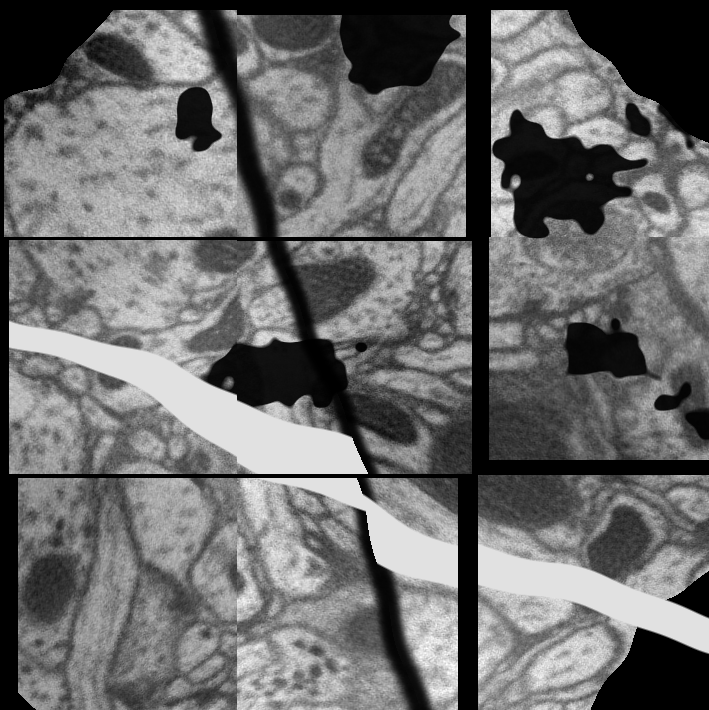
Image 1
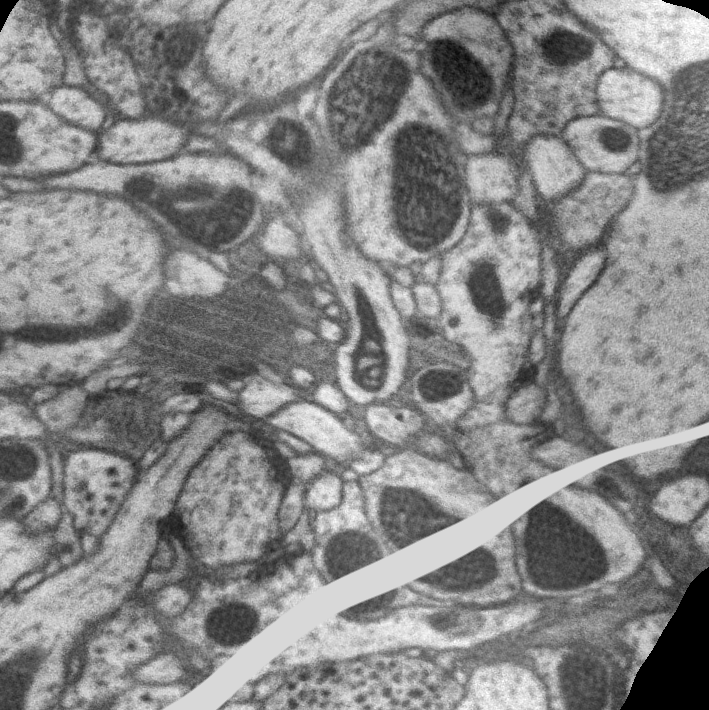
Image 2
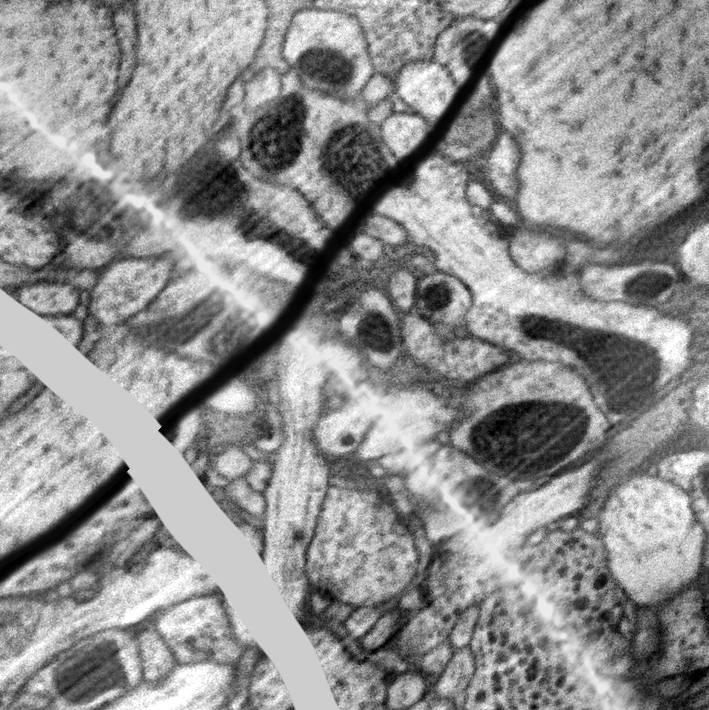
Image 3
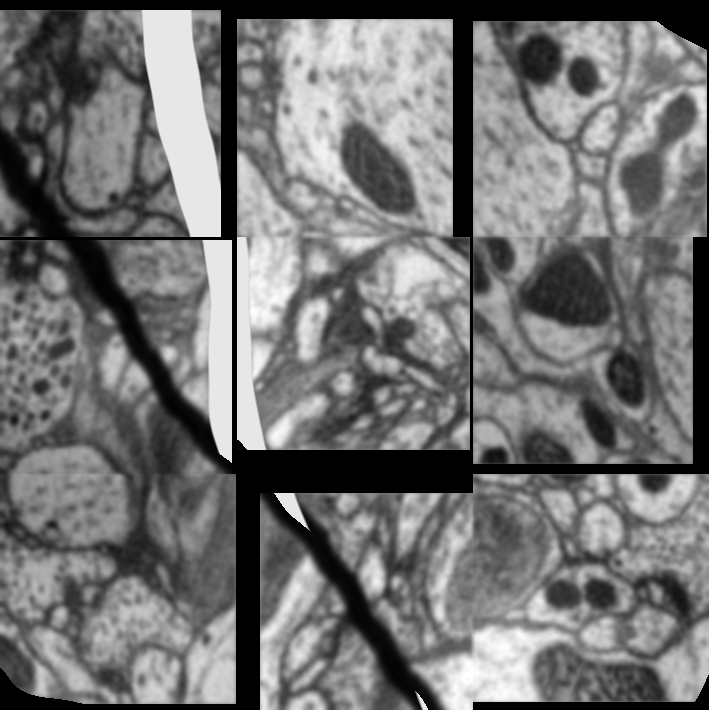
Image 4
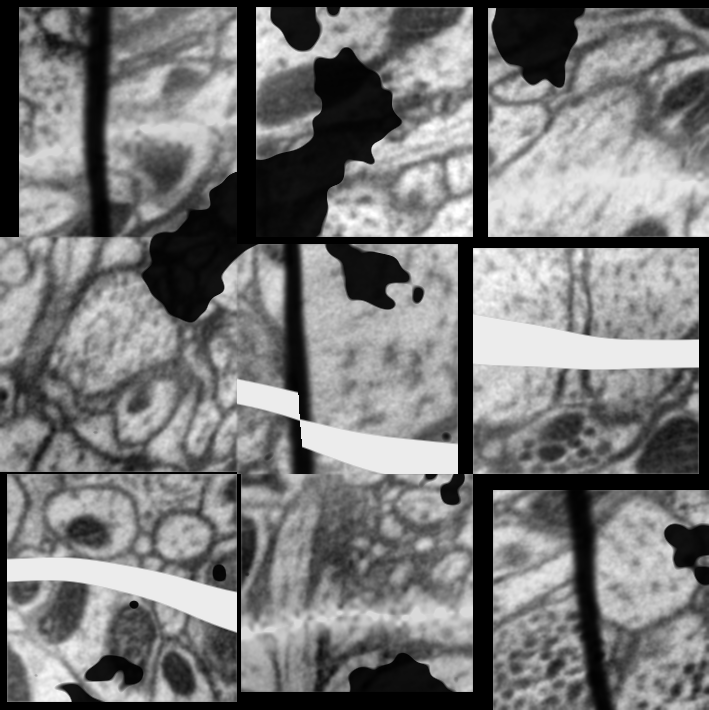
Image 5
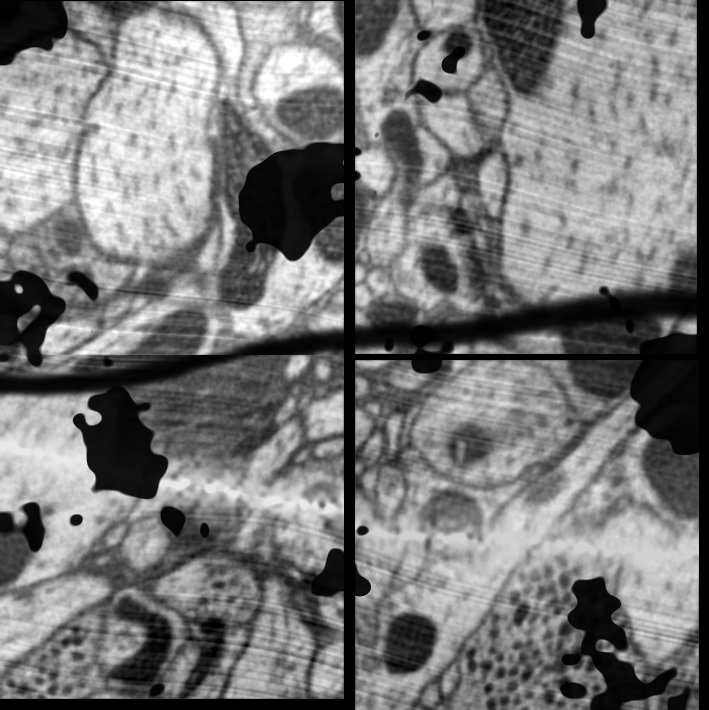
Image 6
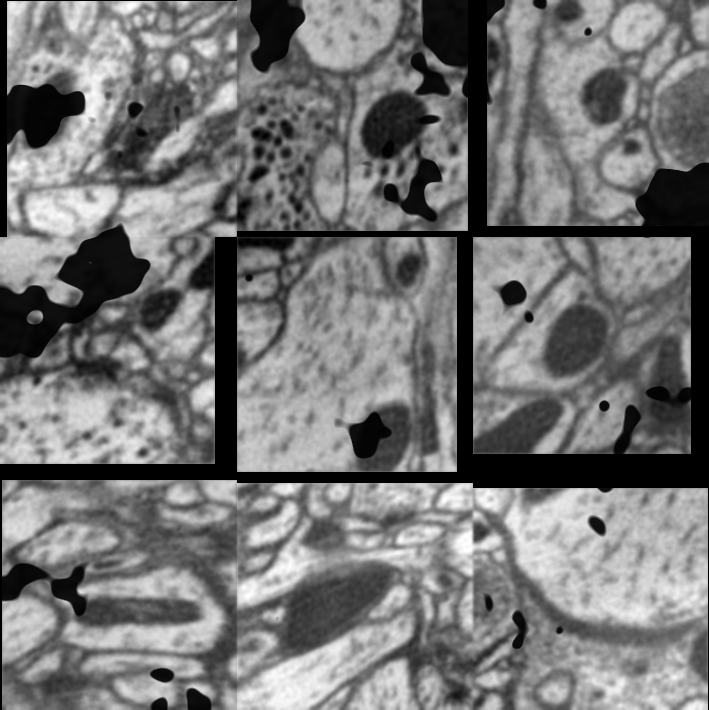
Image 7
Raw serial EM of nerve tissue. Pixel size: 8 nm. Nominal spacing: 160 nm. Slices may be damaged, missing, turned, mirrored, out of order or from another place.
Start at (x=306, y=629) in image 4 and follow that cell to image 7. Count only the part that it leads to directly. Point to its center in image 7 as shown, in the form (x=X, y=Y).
(x=416, y=534)

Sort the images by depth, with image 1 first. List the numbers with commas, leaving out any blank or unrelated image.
1, 7, 4, 5, 3, 2, 6

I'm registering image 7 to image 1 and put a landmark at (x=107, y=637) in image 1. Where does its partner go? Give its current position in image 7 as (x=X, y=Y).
(x=34, y=709)

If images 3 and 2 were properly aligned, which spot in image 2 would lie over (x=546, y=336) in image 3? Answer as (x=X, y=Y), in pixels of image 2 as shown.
(x=501, y=466)

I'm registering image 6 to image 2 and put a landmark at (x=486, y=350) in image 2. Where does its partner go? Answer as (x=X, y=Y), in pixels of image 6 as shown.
(x=450, y=298)

